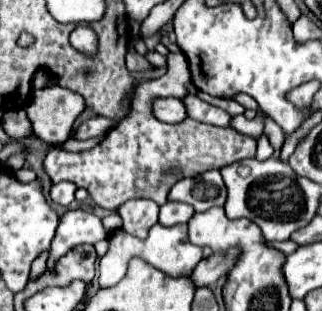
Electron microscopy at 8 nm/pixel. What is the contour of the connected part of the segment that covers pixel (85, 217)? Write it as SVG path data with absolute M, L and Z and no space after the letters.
M71 209L67 211L57 227L55 239L49 249L47 269L55 267L55 261L63 257L67 251L81 243L97 243L101 239L107 239L107 231L101 225L101 219L95 217L89 211L83 209Z

